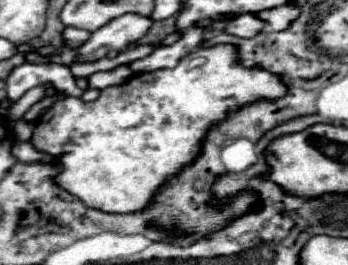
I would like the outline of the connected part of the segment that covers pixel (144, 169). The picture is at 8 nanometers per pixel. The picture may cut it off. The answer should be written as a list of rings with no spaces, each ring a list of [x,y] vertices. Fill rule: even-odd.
[[[234,45],[198,47],[172,69],[136,73],[122,85],[102,89],[96,101],[86,103],[76,97],[56,99],[56,103],[36,121],[30,143],[56,157],[60,169],[56,183],[82,199],[84,205],[102,209],[104,213],[138,213],[154,203],[156,193],[172,177],[196,161],[212,125],[222,123],[228,113],[252,105],[254,101],[276,101],[286,93],[288,87],[280,75],[262,67],[246,67]],[[194,59],[200,59],[202,65],[190,67]]]

